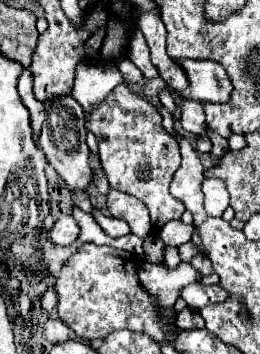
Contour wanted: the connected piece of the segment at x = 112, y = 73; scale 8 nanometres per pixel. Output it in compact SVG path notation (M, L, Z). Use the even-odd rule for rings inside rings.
M101 61L95 67L77 65L75 71L77 75L75 75L71 95L81 103L85 111L89 111L93 103L105 99L109 89L113 89L113 85L123 83L123 75L119 73L117 65L109 61Z

